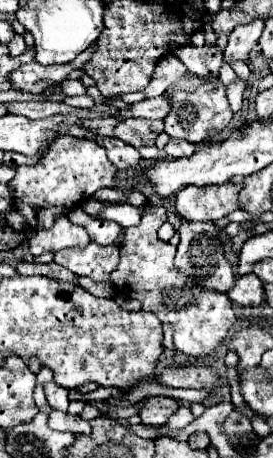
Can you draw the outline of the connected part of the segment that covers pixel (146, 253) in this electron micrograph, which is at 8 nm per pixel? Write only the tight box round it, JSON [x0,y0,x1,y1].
[112,203,236,357]

